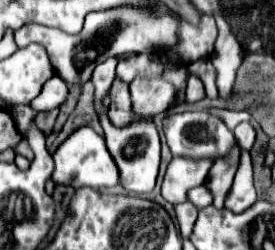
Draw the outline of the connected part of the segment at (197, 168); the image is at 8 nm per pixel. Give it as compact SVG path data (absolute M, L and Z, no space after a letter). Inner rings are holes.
M174 157L168 165L164 183L162 183L162 197L168 203L184 203L188 201L188 189L204 185L208 177L208 169L214 165L214 159L186 159Z

